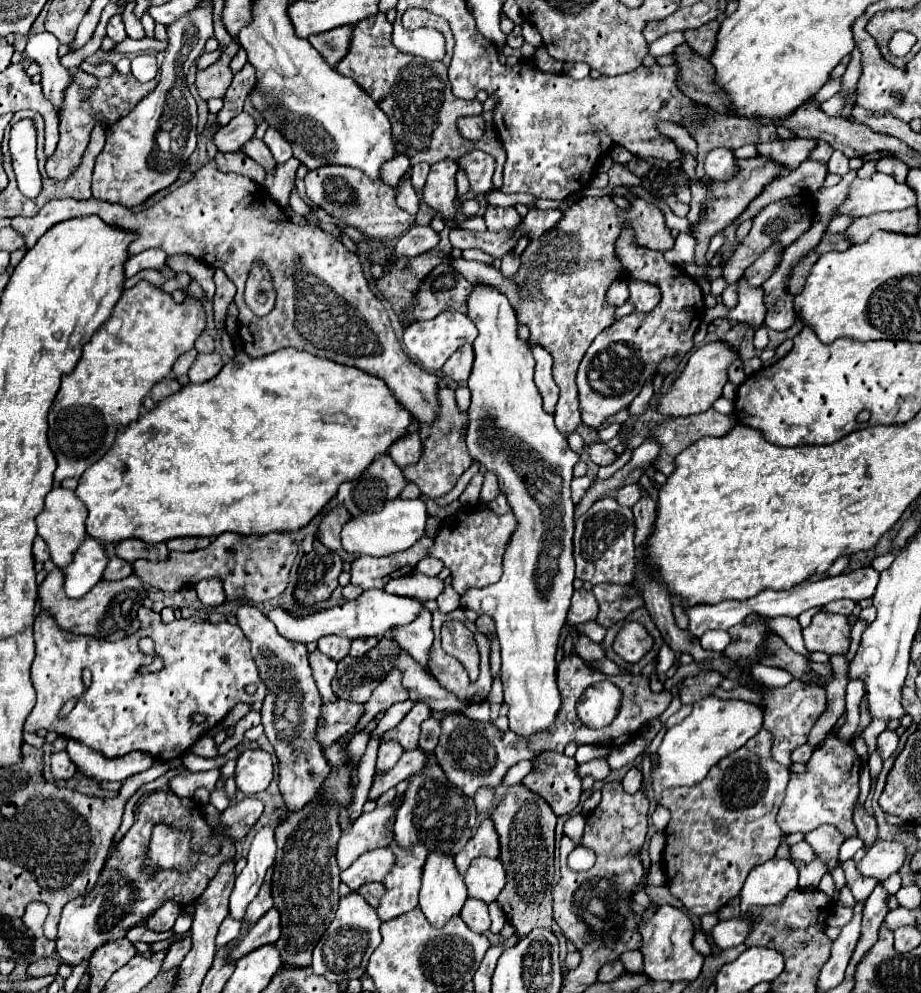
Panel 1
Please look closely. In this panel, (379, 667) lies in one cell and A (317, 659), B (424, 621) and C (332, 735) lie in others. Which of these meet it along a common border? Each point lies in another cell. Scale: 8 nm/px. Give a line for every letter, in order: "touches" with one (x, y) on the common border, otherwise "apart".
A: touches (332, 681)
B: touches (396, 640)
C: touches (351, 701)

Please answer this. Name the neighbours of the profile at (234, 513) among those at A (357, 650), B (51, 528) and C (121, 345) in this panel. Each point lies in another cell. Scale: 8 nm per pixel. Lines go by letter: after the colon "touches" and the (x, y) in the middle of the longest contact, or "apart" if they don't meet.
A: apart
B: touches (87, 511)
C: touches (112, 445)

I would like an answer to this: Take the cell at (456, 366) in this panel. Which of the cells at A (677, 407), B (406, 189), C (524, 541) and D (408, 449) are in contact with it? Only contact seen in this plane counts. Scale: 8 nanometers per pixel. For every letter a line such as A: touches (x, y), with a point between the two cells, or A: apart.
A: apart
B: apart
C: touches (472, 361)
D: apart

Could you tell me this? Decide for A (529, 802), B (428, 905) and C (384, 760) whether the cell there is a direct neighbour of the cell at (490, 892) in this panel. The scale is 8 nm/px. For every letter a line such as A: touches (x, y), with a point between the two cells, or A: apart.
A: touches (505, 877)
B: touches (466, 886)
C: apart

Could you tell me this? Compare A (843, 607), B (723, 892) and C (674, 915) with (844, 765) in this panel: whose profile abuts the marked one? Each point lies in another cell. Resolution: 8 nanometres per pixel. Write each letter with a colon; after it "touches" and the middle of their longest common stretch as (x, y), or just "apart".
A: apart
B: touches (780, 806)
C: apart

